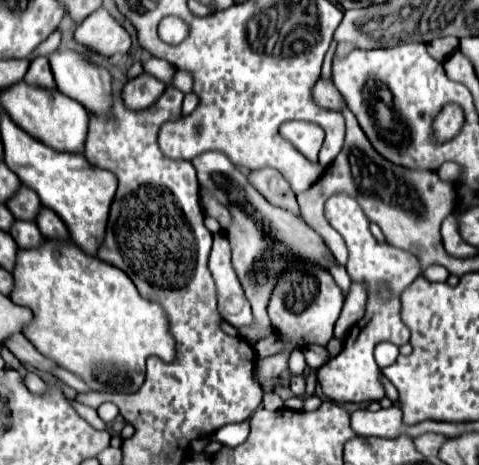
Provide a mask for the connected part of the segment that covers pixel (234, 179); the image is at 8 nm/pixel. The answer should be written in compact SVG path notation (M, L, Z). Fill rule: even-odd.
M203 152L197 158L191 160L191 164L197 170L199 184L207 188L221 204L225 204L231 210L233 224L227 230L227 238L231 242L233 250L233 268L241 280L241 286L245 290L247 300L251 302L253 318L255 322L251 326L239 328L239 334L247 340L257 342L261 338L261 330L271 326L267 318L267 300L271 296L271 290L279 278L279 274L287 268L289 258L301 258L311 260L315 264L321 264L323 268L329 266L327 248L321 240L321 236L309 228L301 218L291 214L289 210L283 210L279 206L269 204L243 176L235 164L227 160L223 152Z

